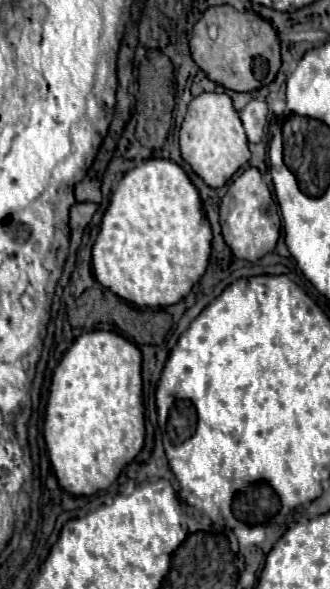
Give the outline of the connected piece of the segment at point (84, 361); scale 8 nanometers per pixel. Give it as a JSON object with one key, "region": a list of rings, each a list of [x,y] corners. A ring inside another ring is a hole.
{"region":[[[85,332],[67,350],[53,372],[43,422],[43,436],[51,464],[55,468],[59,484],[67,492],[81,496],[109,488],[117,480],[121,470],[141,452],[145,440],[145,408],[141,388],[141,350],[117,332]]]}

